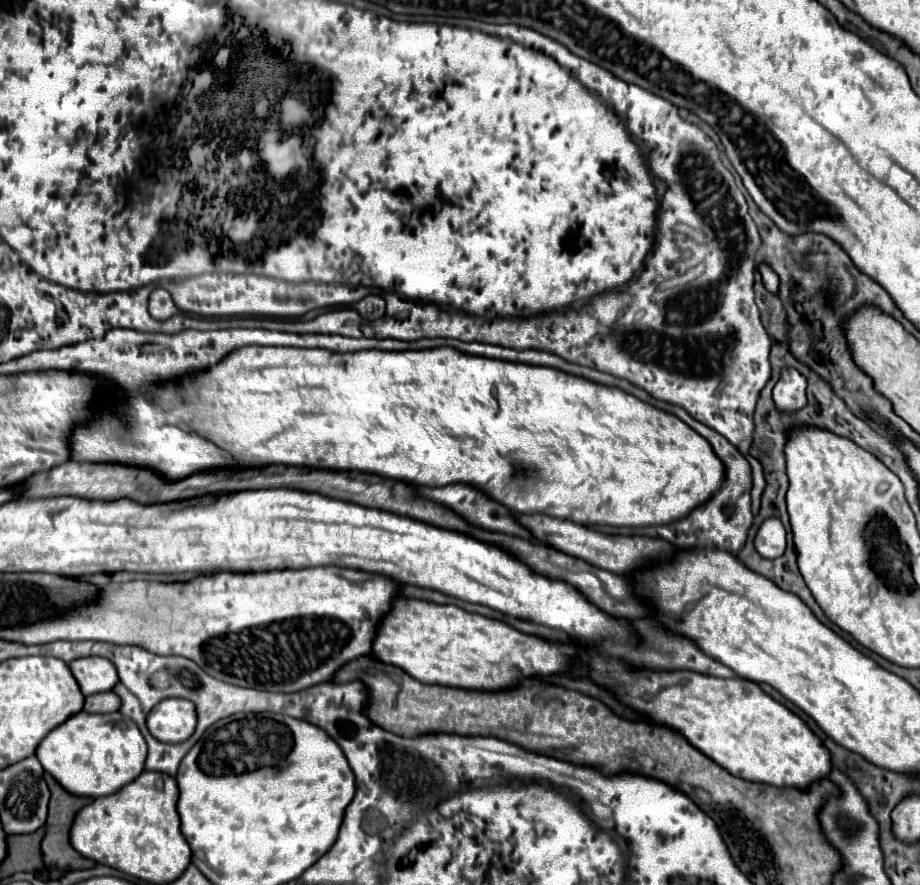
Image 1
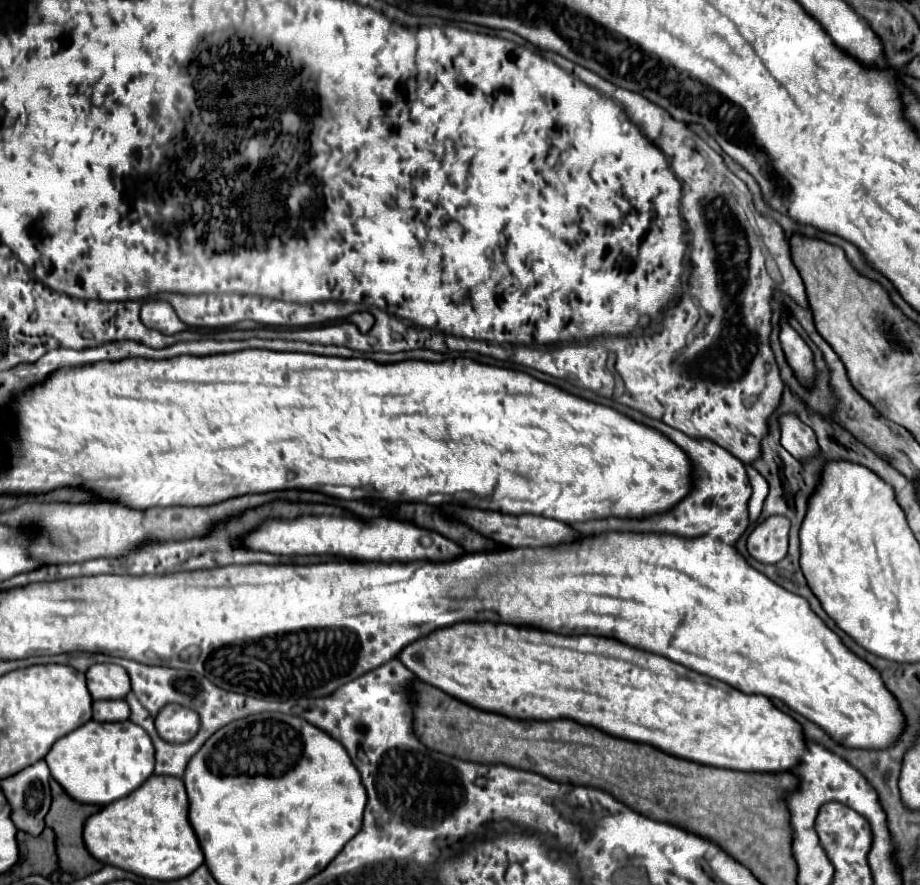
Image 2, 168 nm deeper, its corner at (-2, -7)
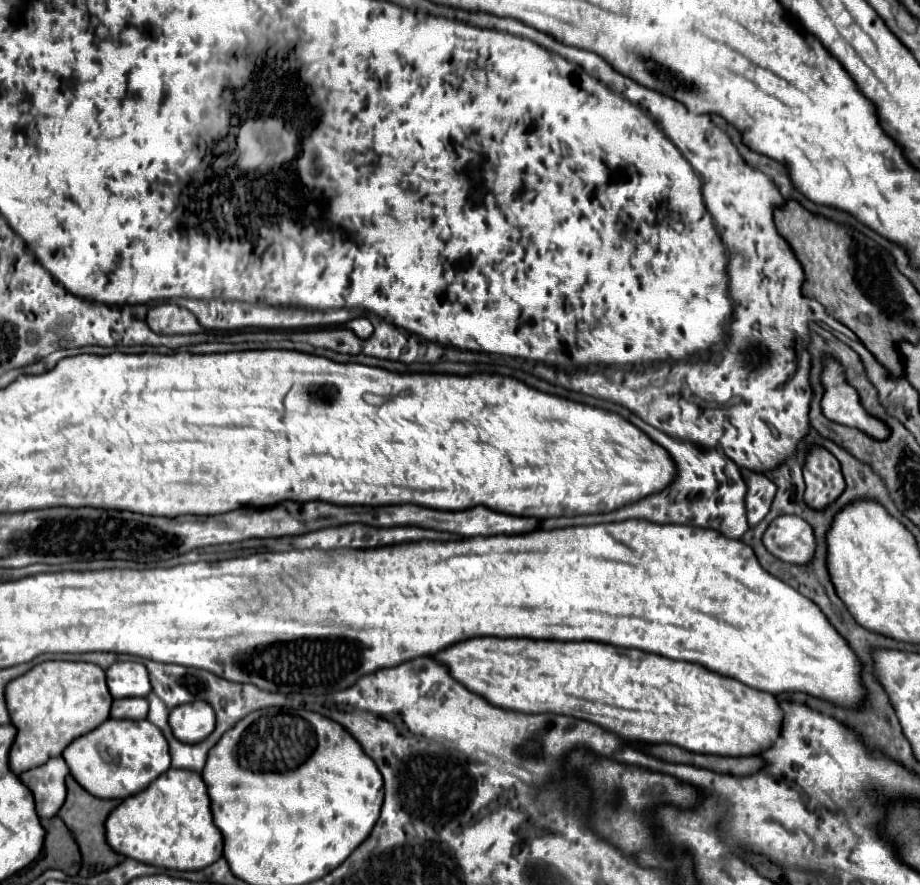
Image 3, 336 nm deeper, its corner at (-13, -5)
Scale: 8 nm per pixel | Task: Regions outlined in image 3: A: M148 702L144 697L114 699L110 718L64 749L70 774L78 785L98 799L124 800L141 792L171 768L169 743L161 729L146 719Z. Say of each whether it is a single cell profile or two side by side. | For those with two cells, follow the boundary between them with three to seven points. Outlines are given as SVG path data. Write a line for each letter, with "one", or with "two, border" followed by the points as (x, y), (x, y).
A: two, border (110, 718), (128, 718), (145, 718)

